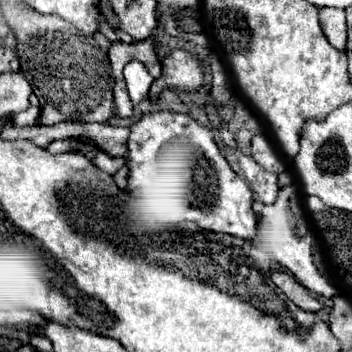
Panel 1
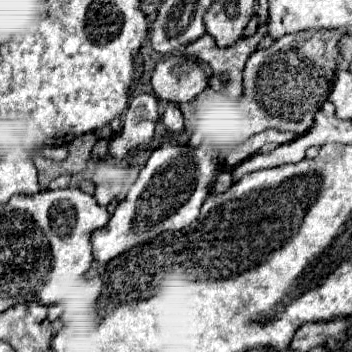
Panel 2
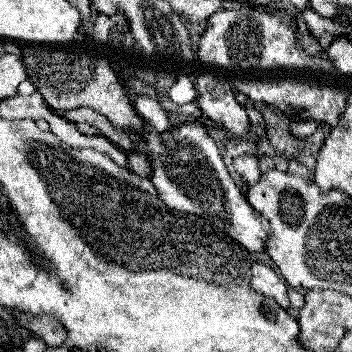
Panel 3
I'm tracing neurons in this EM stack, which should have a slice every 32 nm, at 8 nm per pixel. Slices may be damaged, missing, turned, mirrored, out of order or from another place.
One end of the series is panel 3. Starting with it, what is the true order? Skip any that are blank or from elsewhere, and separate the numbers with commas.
3, 2, 1

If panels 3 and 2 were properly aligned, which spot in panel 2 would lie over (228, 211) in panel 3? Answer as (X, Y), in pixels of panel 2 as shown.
(126, 230)

